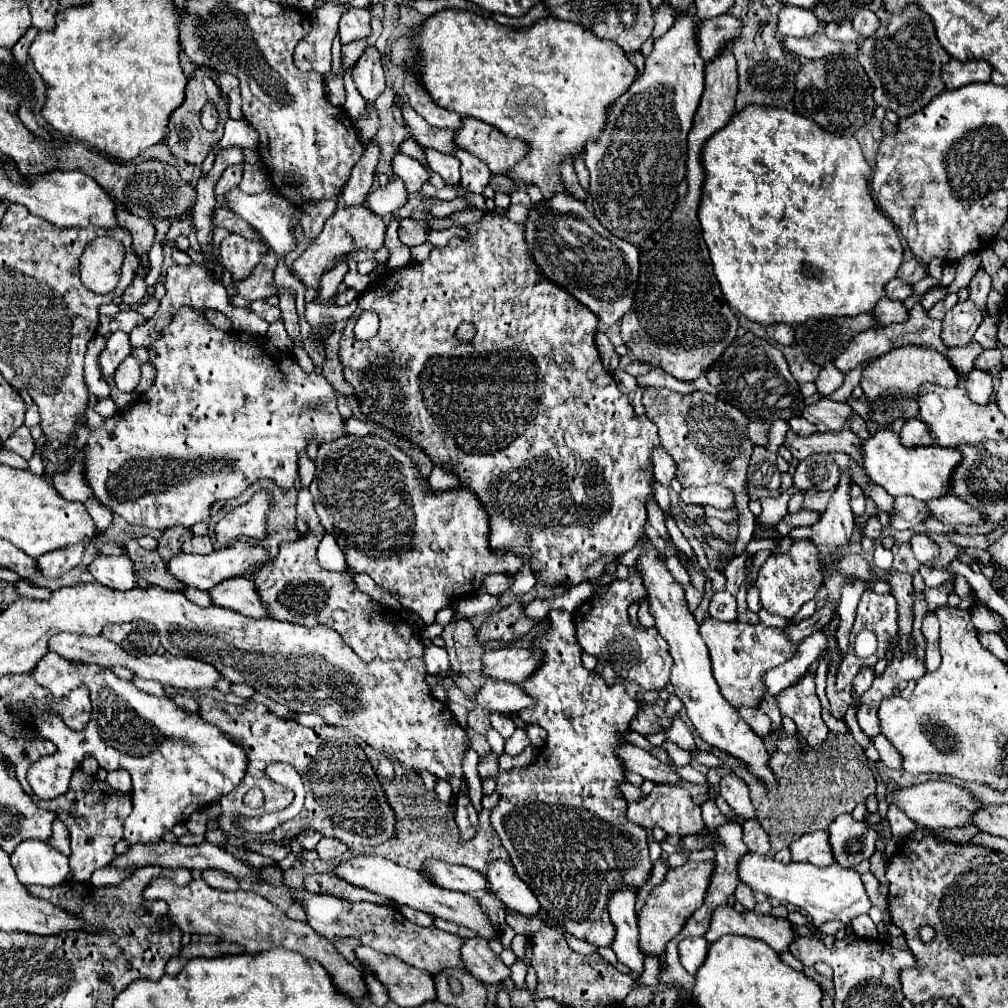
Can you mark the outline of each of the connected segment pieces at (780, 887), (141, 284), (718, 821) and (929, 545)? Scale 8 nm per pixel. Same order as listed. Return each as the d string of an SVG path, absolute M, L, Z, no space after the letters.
M748 854L738 864L738 876L754 892L762 892L770 898L776 898L780 902L788 902L800 910L806 910L806 914L812 916L814 926L820 926L828 920L840 920L844 924L850 924L856 916L868 914L872 906L864 890L860 874L852 868L838 866L836 862L832 866L820 868L808 862L780 864L776 860L766 860L764 856L758 856L758 854Z
M141 276L135 277L134 282L124 290L122 294L122 302L128 306L134 306L140 302L140 298L146 294L147 285Z
M706 800L702 804L702 818L704 818L704 824L708 828L718 828L718 826L726 824L726 818L720 814L720 810L718 810L714 800Z
M912 534L912 540L910 540L910 546L914 550L914 556L918 562L932 562L932 564L938 564L940 560L940 546L930 540L926 534Z

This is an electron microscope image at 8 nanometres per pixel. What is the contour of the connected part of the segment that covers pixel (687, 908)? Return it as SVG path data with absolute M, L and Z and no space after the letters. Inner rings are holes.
M706 860L706 862L686 862L678 868L668 870L666 878L662 880L662 884L658 884L644 908L640 910L640 918L638 918L638 926L640 926L640 948L646 954L664 954L666 944L680 932L682 924L686 924L688 916L692 916L700 906L702 900L706 896L706 888L710 886L710 876L714 874L714 860Z

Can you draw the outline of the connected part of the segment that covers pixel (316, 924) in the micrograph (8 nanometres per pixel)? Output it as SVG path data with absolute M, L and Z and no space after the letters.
M308 890L296 892L294 896L298 902L304 904L308 924L318 934L328 938L330 942L334 942L336 938L342 938L342 936L352 936L352 938L358 938L364 946L370 946L378 952L394 954L400 960L404 960L406 964L428 970L432 974L436 974L444 968L464 968L464 964L460 960L460 946L462 946L460 936L442 932L436 926L430 926L430 928L416 926L410 920L406 920L398 908L378 906L378 904L370 904L370 902L354 904L348 900L340 900L336 896L312 894Z

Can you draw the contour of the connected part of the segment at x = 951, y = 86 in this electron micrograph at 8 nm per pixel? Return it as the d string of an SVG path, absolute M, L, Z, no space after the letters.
M950 60L942 68L942 80L948 90L956 90L972 82L988 82L990 74L992 68L984 60L970 60L970 62Z

